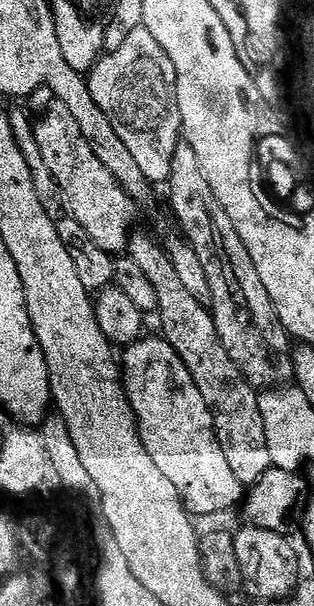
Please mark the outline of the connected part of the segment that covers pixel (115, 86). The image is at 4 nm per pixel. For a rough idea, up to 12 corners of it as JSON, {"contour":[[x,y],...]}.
{"contour":[[134,28],[87,80],[154,185],[184,126],[176,66]]}

